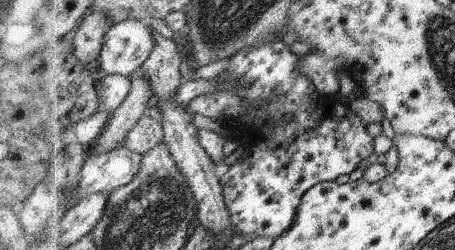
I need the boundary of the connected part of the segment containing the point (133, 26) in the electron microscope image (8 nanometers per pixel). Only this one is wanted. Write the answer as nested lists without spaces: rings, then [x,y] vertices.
[[[128,20],[118,23],[106,35],[97,63],[108,74],[131,76],[140,72],[156,49],[157,39],[148,22]]]

